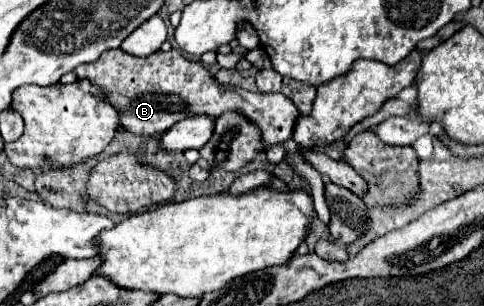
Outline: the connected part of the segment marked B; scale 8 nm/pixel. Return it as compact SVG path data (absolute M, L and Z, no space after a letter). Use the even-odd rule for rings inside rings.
M117 48L103 52L97 62L77 66L75 74L79 78L91 80L93 84L99 84L105 90L111 104L115 104L115 108L119 110L121 126L125 126L133 134L143 136L163 134L187 116L209 114L217 118L223 112L241 110L261 128L263 144L267 148L289 140L293 134L295 120L299 116L297 106L287 96L261 92L255 94L231 84L223 86L207 72L207 68L199 60L191 60L183 56L179 50L159 50L147 58L137 58Z

